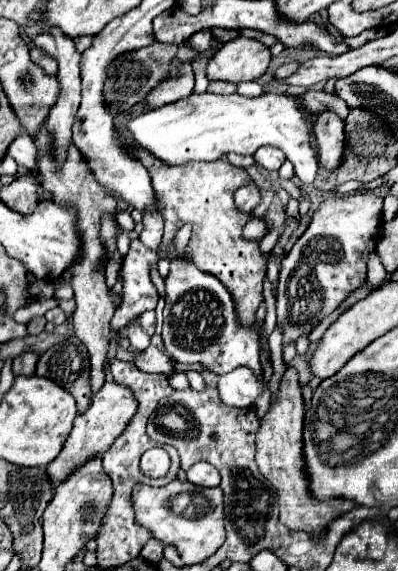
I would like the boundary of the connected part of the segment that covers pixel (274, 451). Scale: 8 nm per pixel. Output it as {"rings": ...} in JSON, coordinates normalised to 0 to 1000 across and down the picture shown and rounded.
{"rings":[[[719,646],[704,688],[693,699],[683,699],[678,720],[658,730],[653,751],[643,758],[643,811],[653,828],[693,853],[698,860],[698,881],[704,881],[704,912],[744,930],[769,933],[804,933],[839,905],[884,895],[894,888],[889,877],[834,870],[824,877],[804,877],[784,867],[774,856],[774,828],[769,828],[769,807],[764,807],[764,769],[759,769],[759,748],[764,748],[764,706],[759,706],[759,685],[749,671],[749,657],[739,646]]]}

